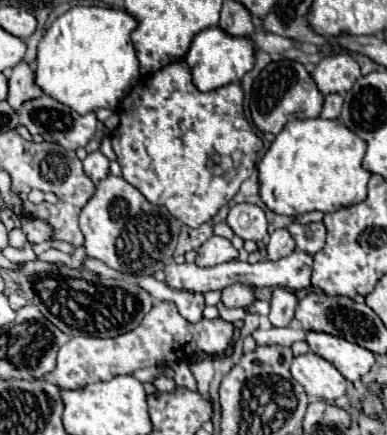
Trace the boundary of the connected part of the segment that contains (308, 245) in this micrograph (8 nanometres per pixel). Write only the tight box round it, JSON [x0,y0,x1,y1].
[288,223,326,255]

